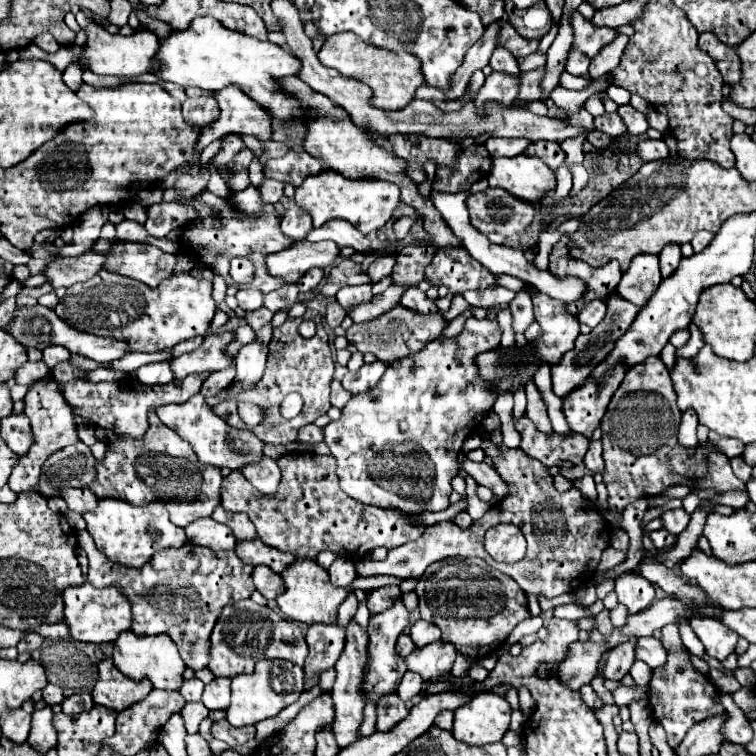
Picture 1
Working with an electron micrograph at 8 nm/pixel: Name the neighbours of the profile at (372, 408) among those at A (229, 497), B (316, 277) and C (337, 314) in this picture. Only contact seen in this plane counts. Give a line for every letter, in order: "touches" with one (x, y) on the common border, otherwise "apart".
A: touches (359, 500)
B: apart
C: apart

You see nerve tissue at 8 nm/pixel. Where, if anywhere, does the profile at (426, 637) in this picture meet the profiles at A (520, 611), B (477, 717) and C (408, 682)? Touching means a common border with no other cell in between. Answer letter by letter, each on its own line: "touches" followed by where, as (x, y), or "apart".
A: touches (434, 624)
B: apart
C: apart

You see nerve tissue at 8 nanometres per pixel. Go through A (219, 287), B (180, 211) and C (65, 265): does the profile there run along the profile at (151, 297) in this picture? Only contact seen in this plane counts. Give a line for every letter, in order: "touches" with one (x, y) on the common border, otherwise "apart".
A: touches (211, 293)
B: apart
C: touches (90, 278)

